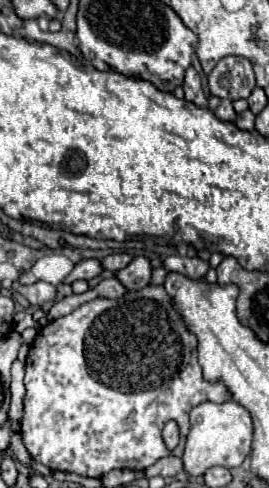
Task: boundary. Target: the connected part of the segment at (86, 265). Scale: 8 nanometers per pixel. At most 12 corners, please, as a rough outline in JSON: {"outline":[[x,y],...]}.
{"outline":[[81,260],[65,278],[91,280],[103,272],[101,260]]}

